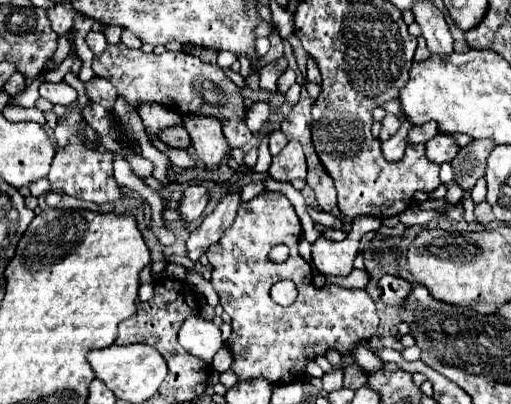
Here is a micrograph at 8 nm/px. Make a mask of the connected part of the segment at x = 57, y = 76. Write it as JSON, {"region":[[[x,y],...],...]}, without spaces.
{"region":[[[75,52],[70,57],[66,58],[55,71],[46,73],[45,82],[57,83],[62,81],[77,57],[79,57],[79,55]]]}

